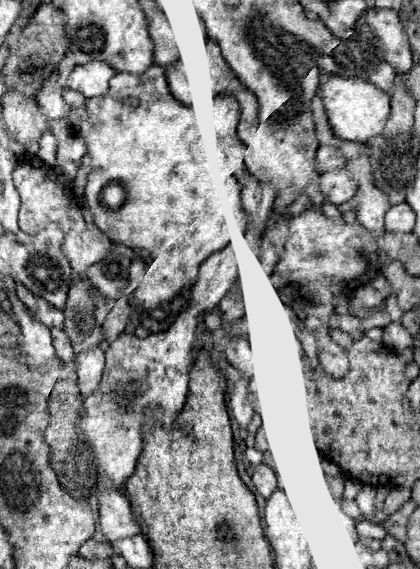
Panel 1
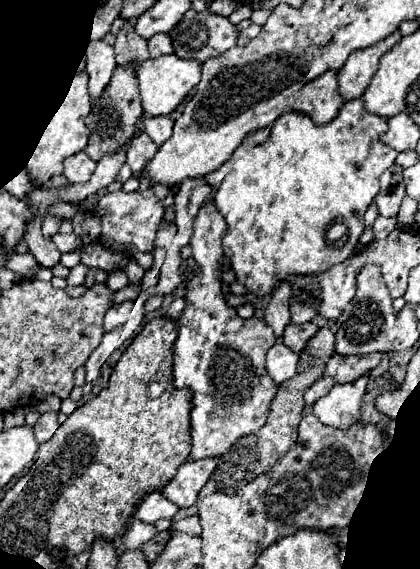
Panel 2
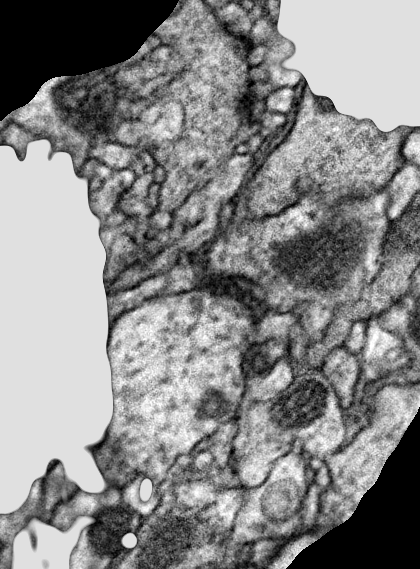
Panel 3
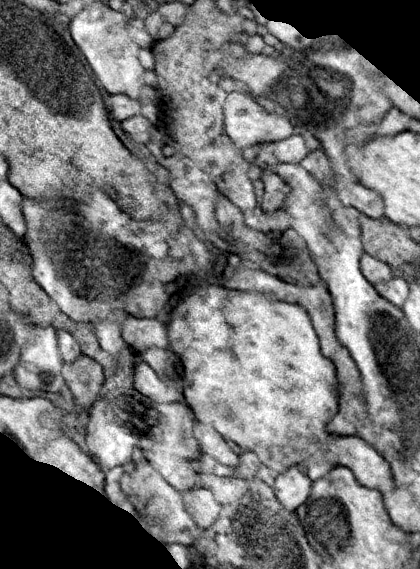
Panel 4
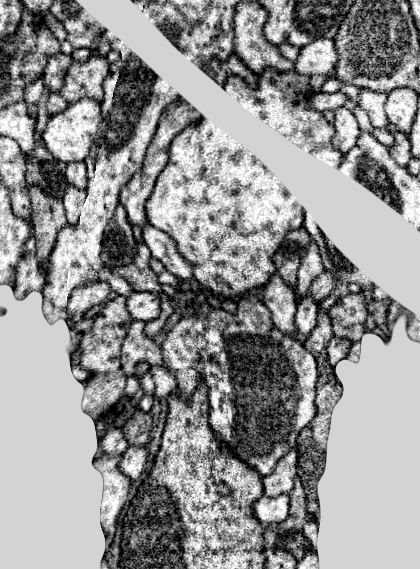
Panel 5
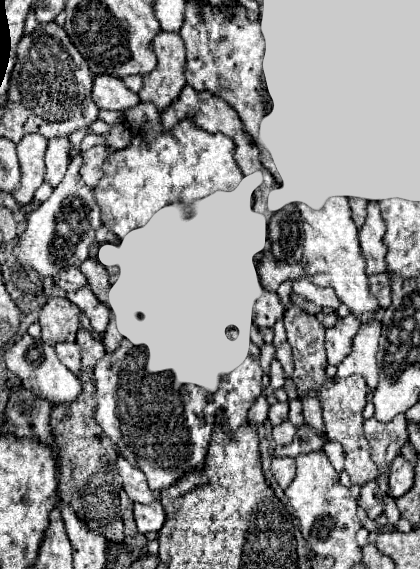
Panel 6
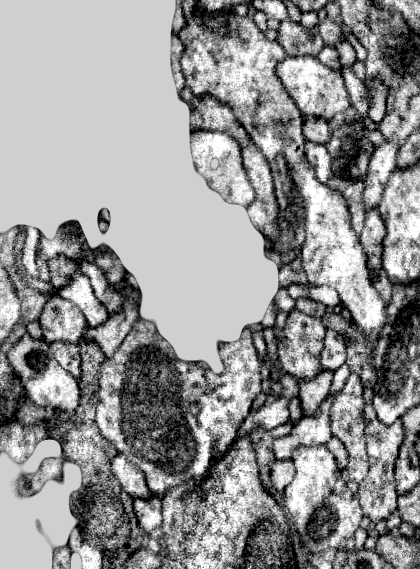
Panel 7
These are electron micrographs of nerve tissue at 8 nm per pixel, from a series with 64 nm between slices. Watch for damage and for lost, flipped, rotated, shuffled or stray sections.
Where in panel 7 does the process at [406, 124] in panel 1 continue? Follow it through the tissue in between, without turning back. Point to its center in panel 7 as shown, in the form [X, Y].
[352, 189]

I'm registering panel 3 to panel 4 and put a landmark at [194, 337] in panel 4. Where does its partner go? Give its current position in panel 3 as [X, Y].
[229, 336]

